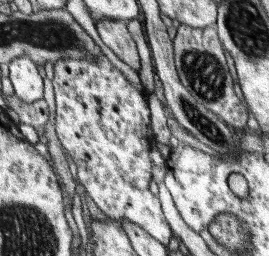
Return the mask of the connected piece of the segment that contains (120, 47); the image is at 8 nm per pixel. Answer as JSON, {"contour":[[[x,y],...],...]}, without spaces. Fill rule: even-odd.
{"contour":[[[97,20],[95,26],[101,40],[111,51],[136,72],[142,70],[138,45],[128,28],[128,20]]]}

